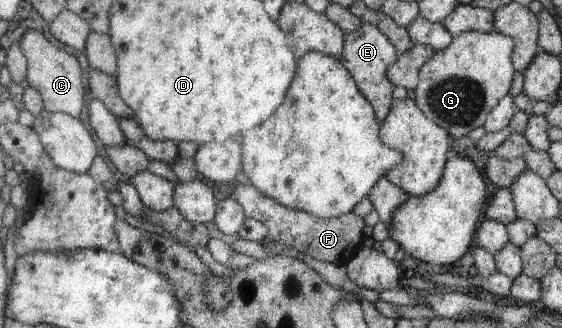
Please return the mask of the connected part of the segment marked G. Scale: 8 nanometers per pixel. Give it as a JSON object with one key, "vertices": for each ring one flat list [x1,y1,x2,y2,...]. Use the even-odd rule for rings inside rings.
{"vertices":[[466,31,420,67,414,98,422,112,443,126,457,139,474,128,483,126,490,112,510,92,515,65,512,54,515,44,504,33]]}

